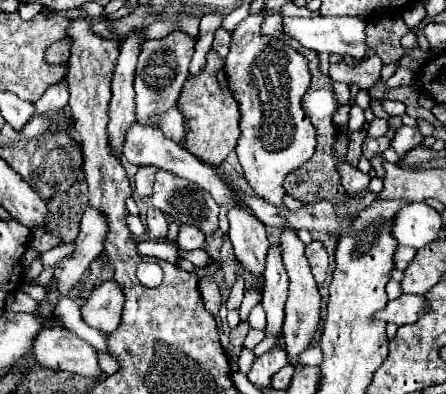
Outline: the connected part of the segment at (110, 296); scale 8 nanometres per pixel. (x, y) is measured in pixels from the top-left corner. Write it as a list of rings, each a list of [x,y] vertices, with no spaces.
[[[115,281],[99,283],[93,289],[91,297],[83,303],[81,317],[89,327],[111,335],[121,323],[123,301],[123,293]]]

